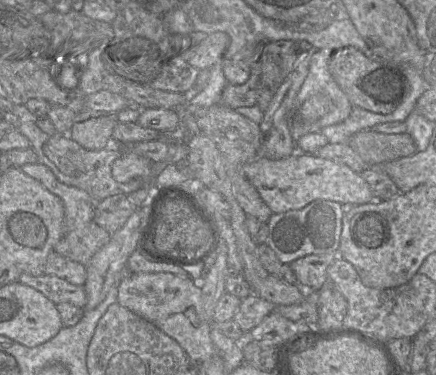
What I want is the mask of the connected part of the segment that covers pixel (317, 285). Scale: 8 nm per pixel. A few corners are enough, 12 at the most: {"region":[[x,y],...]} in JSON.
{"region":[[338,253],[311,254],[290,264],[305,292],[328,280]]}

